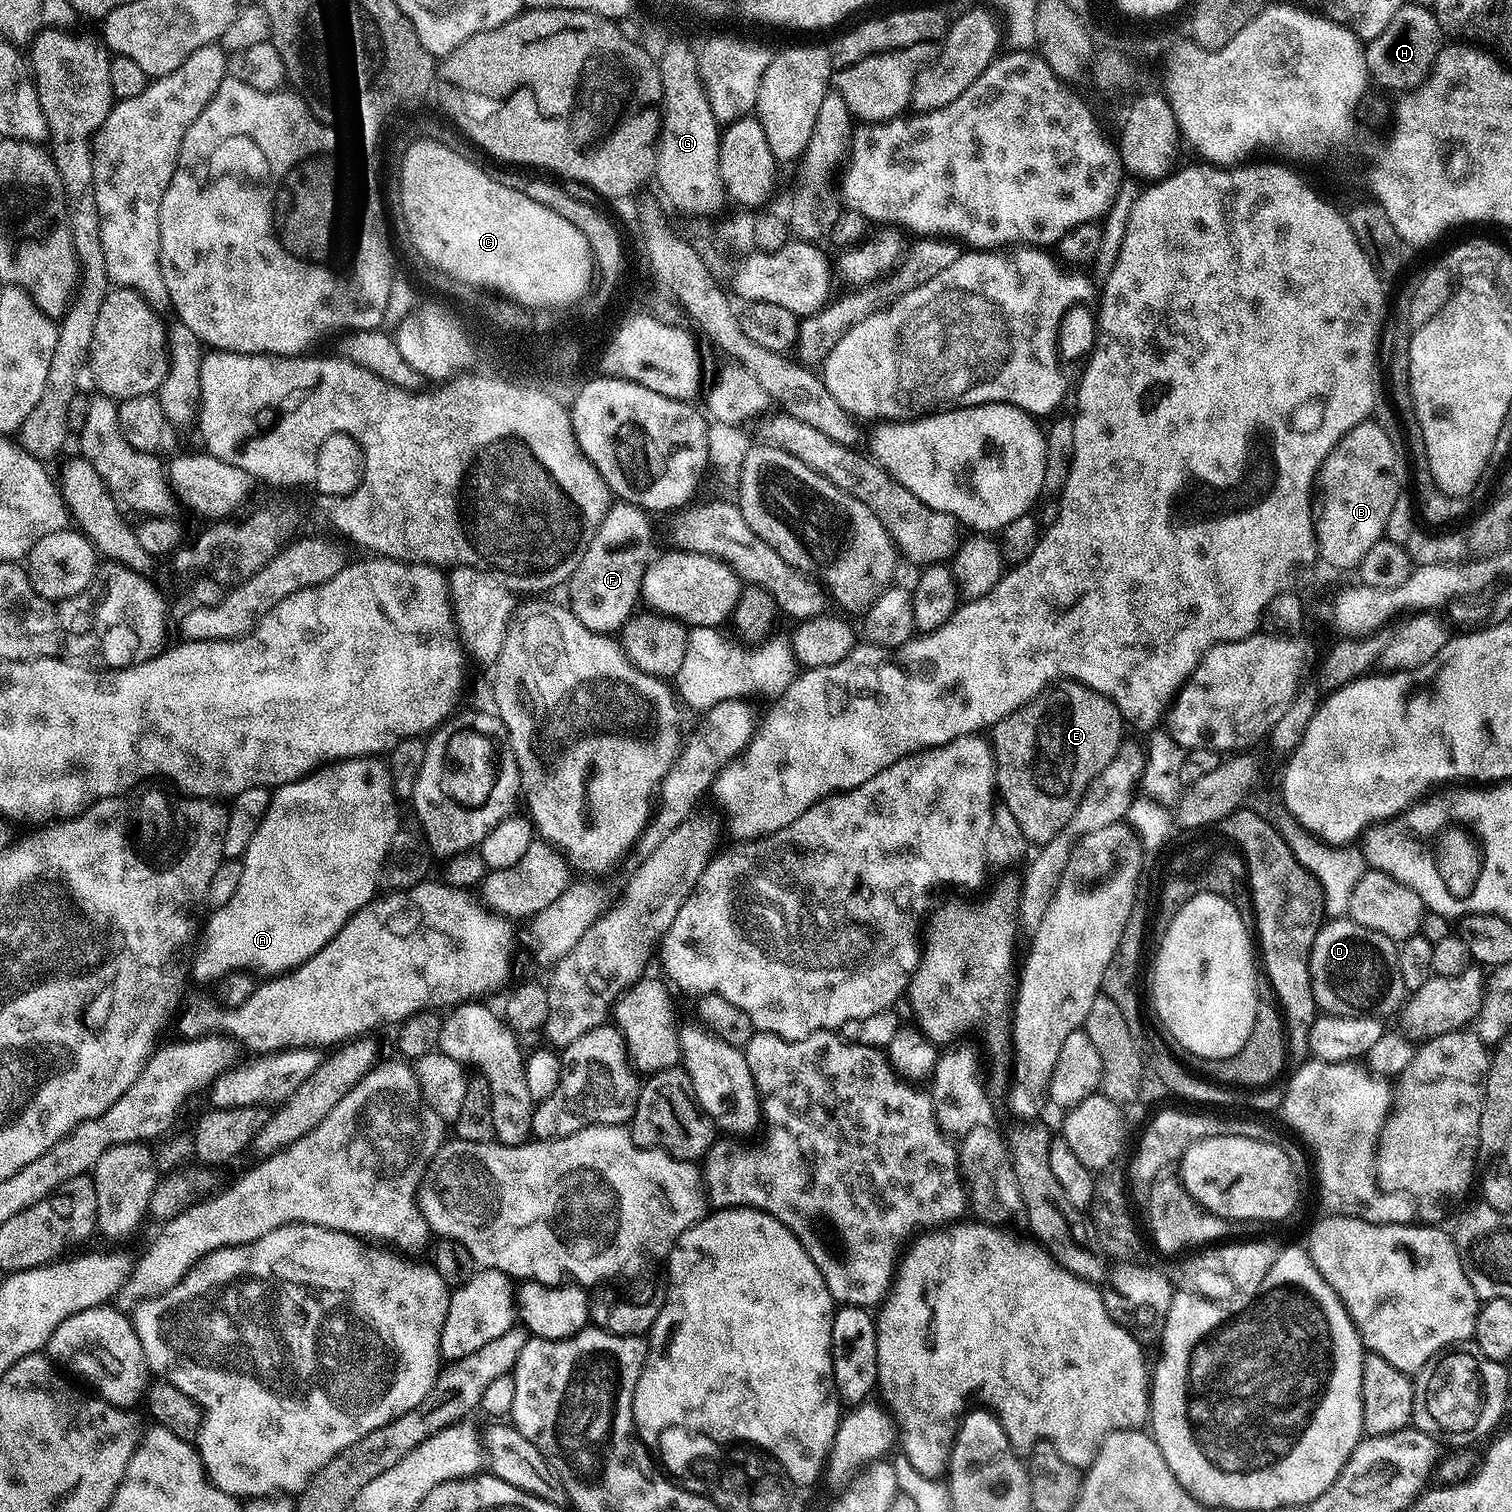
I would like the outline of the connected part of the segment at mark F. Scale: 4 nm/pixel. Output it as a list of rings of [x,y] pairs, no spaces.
[[[616,502],[609,507],[598,534],[590,538],[578,570],[568,579],[567,607],[586,626],[586,630],[605,634],[619,633],[624,623],[637,611],[642,600],[640,587],[644,572],[654,559],[652,552],[652,524],[649,513],[637,504]]]

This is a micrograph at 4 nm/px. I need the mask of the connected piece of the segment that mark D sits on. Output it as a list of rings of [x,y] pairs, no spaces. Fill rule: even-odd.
[[[1332,918],[1320,925],[1314,938],[1312,952],[1308,956],[1310,986],[1314,990],[1316,1007],[1330,1016],[1379,1016],[1399,1013],[1405,999],[1406,989],[1402,973],[1398,971],[1398,944],[1386,934],[1378,934],[1366,926],[1347,918]]]

